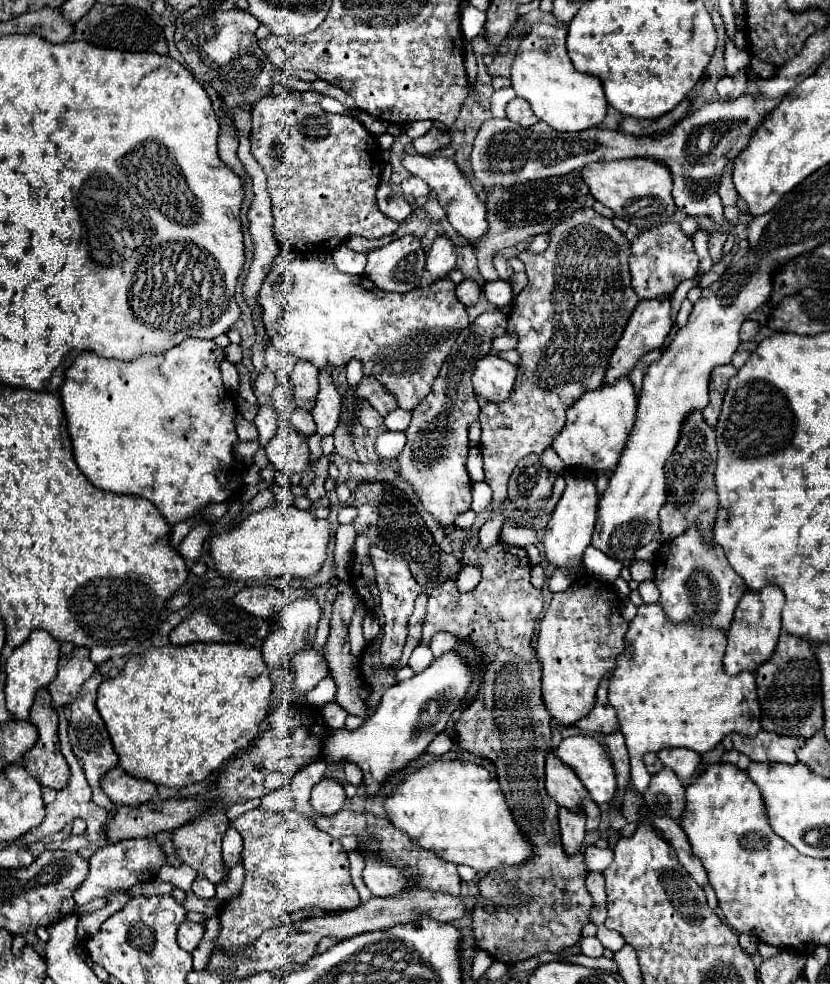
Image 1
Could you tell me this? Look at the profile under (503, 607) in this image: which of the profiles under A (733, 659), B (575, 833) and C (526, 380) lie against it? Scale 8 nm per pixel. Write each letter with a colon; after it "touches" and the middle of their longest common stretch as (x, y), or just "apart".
A: apart
B: touches (560, 839)
C: touches (482, 545)

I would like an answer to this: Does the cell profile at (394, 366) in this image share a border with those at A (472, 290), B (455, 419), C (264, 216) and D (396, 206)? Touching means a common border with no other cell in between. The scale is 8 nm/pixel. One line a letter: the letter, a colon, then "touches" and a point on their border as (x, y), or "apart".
A: touches (457, 298)
B: touches (440, 369)
C: touches (260, 287)
D: apart

